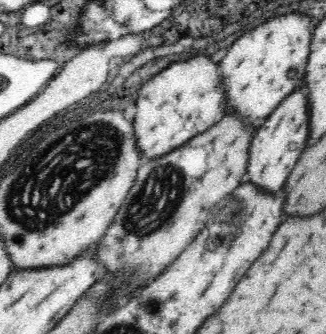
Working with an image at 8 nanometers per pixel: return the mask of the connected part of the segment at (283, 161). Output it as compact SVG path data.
M304 84L295 88L291 95L283 99L273 113L256 128L249 147L249 163L247 163L244 180L255 184L259 190L275 193L283 189L289 173L293 171L308 145L309 102L307 102L307 95L307 86Z

